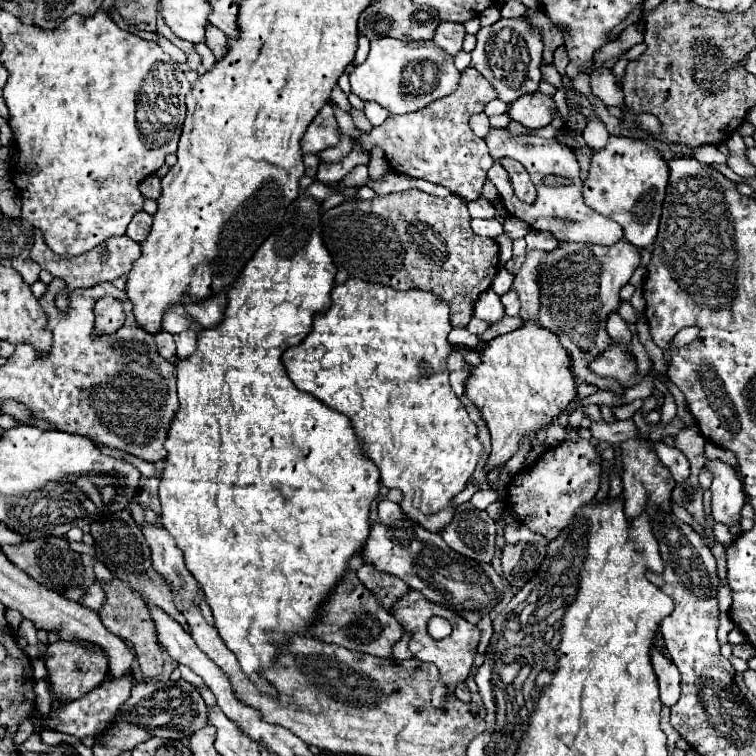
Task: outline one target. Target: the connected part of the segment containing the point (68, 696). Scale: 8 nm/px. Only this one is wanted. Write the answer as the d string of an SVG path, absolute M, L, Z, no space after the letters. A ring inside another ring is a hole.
M58 640L58 642L50 644L46 650L46 670L48 670L46 678L50 684L50 692L54 694L54 698L60 704L68 704L68 702L82 698L90 690L94 690L106 678L108 660L104 656L104 652L96 646Z

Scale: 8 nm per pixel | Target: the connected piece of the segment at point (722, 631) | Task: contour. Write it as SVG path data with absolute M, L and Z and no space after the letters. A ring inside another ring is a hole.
M720 613L717 637L721 644L725 644L728 642L728 634L734 628L733 626L734 626L734 622L730 618L729 614Z

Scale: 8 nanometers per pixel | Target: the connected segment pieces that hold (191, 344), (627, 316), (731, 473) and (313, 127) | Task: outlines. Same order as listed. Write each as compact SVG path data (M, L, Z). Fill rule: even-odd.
M184 330L180 334L174 334L174 342L176 342L176 348L178 348L176 354L180 358L188 358L196 348L196 332L194 330Z
M622 302L618 314L620 314L620 318L622 318L624 322L628 322L628 324L636 324L636 322L638 322L638 314L636 314L636 310L630 306L630 302Z
M708 460L706 468L712 470L712 518L724 526L740 522L740 510L746 504L746 494L736 470L720 460Z
M324 106L316 114L316 118L310 122L310 126L308 126L306 134L304 134L302 152L304 154L320 154L326 148L336 146L338 142L340 142L340 134L338 134L336 116L334 116L334 112L332 112L330 106Z

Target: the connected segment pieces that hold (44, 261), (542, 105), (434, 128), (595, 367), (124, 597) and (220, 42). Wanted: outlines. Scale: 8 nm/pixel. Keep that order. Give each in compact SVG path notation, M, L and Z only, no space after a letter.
M36 232L34 236L34 246L30 250L30 258L34 262L38 262L44 270L48 270L52 276L56 278L62 278L70 290L76 290L76 288L92 288L96 284L102 284L102 282L112 282L120 276L126 276L132 268L132 264L136 262L136 258L142 254L140 252L140 244L126 238L126 236L118 236L118 238L112 238L112 240L106 240L102 242L102 246L78 256L78 258L70 258L70 260L64 260L64 258L58 258L52 254L50 248L46 248L46 242L42 242L42 236Z
M540 92L522 96L518 98L518 102L510 106L510 118L520 122L528 130L538 130L538 128L548 126L556 114L558 110L556 110L554 100Z
M466 68L454 94L432 102L426 110L418 110L406 116L388 116L382 126L362 134L360 144L368 152L372 146L380 146L394 172L422 178L432 184L442 184L454 196L470 202L482 194L482 184L486 172L492 166L492 158L488 154L486 142L472 132L468 120L474 114L484 112L484 106L494 98L494 86L482 74L478 74L478 70Z
M612 344L610 350L606 350L602 356L598 356L596 360L592 360L590 370L600 374L600 376L612 376L616 378L624 388L634 386L636 382L640 382L644 376L640 376L636 372L636 362L634 358L626 356L620 346Z
M112 578L112 582L108 582L108 584L104 584L104 582L98 582L98 584L104 590L104 604L98 610L98 614L102 618L102 624L108 626L110 632L114 632L120 638L130 640L134 644L134 650L138 654L138 664L140 664L140 670L142 670L144 678L158 676L162 672L162 648L156 640L154 622L150 618L150 610L146 606L146 602L142 600L142 594L138 590L130 588L120 578Z
M212 24L206 26L206 44L216 58L222 58L222 54L226 54L226 34L222 34L222 30Z

